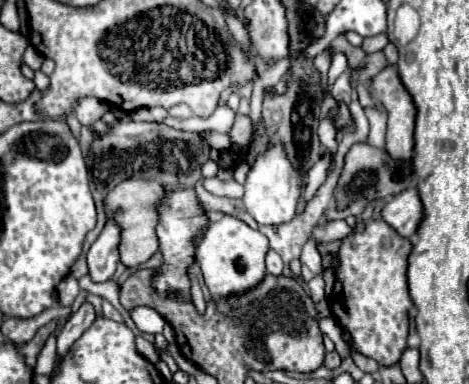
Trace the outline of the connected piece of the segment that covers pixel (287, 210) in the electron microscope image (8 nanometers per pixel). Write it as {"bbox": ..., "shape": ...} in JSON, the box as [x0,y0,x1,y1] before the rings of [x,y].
{"bbox":[243,142,303,224],"shape":[[[277,142],[277,144],[269,146],[263,154],[259,154],[255,158],[255,162],[249,166],[243,204],[245,204],[247,212],[259,224],[283,224],[283,222],[293,220],[293,216],[297,212],[297,200],[301,196],[301,190],[303,190],[301,176],[289,162],[285,146],[281,142]]]}

